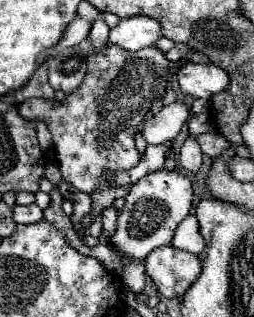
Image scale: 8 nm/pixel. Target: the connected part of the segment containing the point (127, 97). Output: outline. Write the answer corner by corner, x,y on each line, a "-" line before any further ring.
108,43
101,53
88,54
84,83
74,93
62,101
32,97
22,101
18,111
32,123
46,123
52,133
62,181
76,191
92,195
96,189
114,187
104,173
122,173
138,165
142,155
136,149
134,135
140,131
152,103
164,97
170,81
170,61
160,49
142,49
132,55

